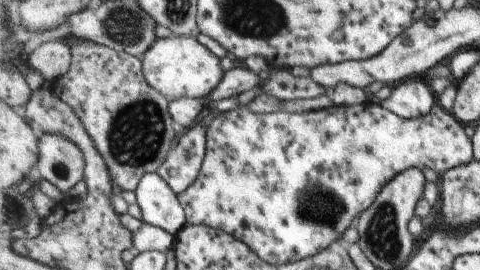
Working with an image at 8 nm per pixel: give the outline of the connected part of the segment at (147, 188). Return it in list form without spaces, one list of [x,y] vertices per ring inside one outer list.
[[[148,172],[133,192],[144,223],[163,228],[174,236],[187,225],[186,212],[177,192],[160,174]]]

